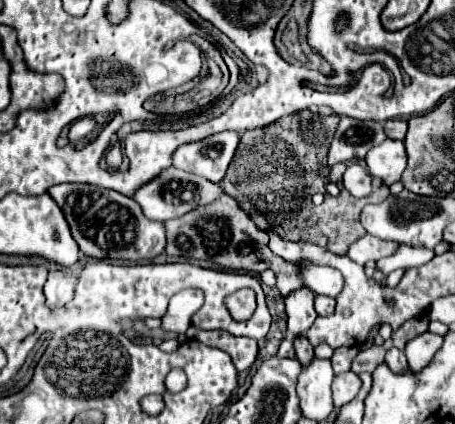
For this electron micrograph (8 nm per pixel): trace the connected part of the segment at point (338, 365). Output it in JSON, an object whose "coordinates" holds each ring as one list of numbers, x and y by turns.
{"coordinates":[[339,347,339,349,335,349,333,351,333,357,331,357,333,371,335,373,349,371,351,369,351,361,357,355,357,351,359,351,359,347]]}

